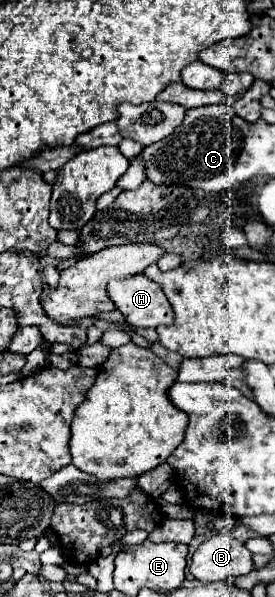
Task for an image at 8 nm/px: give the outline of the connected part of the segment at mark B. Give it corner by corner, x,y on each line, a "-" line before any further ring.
217,533
193,553
189,571
199,581
221,581
245,575
253,569
253,553
229,533

